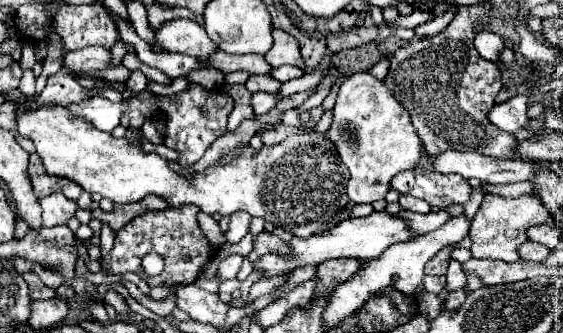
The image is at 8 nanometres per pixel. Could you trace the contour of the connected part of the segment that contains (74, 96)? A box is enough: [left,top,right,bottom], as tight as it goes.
[28,68,126,108]

